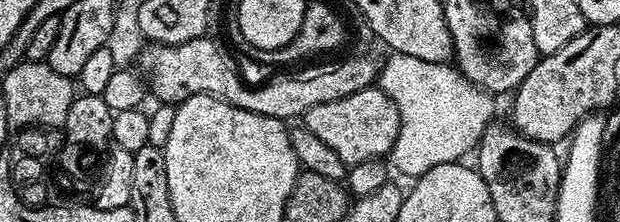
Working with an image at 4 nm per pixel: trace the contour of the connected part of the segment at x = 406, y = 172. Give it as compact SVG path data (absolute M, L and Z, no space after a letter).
M392 53L388 62L383 62L378 78L378 87L398 107L400 130L390 154L390 165L404 177L415 179L424 174L426 167L441 165L447 161L459 162L473 152L474 135L482 133L493 120L488 104L494 101L493 94L482 91L464 78L464 74L452 63L426 63L426 59L414 59L414 55Z

